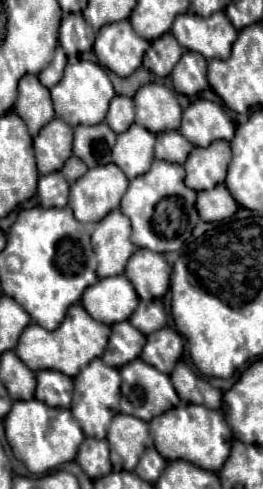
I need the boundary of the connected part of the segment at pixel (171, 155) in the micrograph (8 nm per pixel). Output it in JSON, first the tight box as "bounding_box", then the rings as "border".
{"bounding_box":[154,132,194,164],"border":[[[162,132],[154,136],[154,159],[184,164],[194,148],[180,132]]]}

